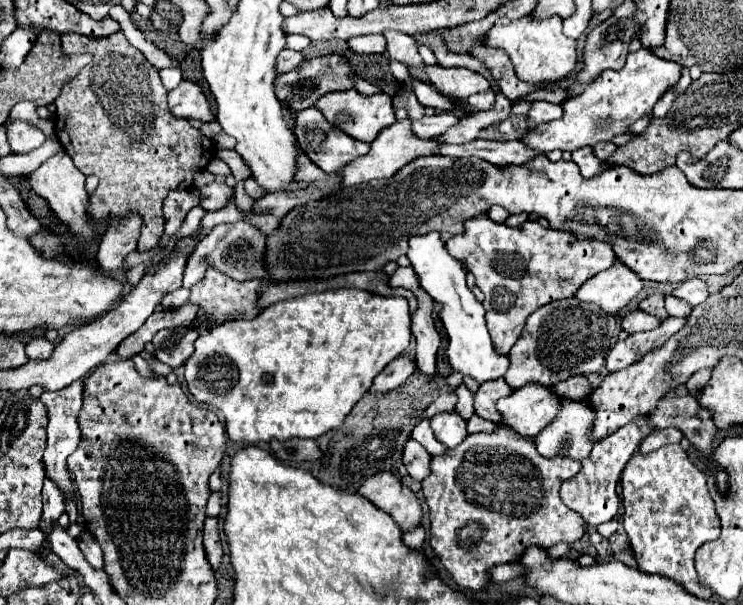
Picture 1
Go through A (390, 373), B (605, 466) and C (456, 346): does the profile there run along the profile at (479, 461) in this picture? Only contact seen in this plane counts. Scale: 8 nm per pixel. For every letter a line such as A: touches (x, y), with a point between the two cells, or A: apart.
A: apart
B: touches (567, 505)
C: apart

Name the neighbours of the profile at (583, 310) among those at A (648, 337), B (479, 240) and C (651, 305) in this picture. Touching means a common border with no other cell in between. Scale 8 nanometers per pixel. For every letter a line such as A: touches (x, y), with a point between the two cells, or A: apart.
A: touches (609, 352)
B: touches (531, 313)
C: apart

